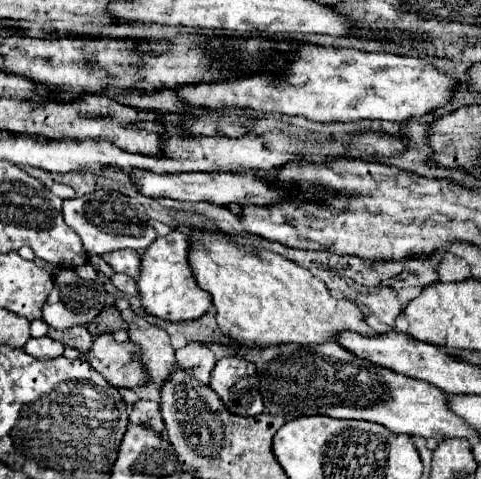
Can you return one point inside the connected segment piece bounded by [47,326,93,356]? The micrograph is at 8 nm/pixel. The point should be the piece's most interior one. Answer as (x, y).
(77, 336)

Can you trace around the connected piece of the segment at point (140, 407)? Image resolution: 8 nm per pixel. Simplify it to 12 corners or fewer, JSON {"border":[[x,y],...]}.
{"border":[[137,402],[129,408],[131,424],[149,424],[163,432],[157,402]]}

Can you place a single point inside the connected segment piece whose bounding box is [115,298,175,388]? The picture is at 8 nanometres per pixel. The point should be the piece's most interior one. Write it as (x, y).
(158, 355)

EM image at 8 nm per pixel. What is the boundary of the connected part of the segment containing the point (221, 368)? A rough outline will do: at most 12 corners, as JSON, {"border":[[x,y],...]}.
{"border":[[217,360],[209,386],[229,412],[263,412],[255,364]]}

